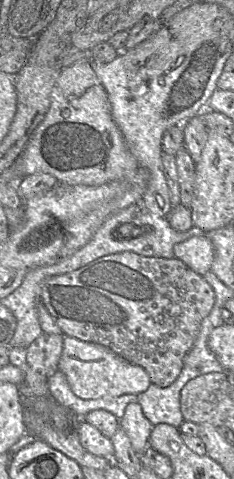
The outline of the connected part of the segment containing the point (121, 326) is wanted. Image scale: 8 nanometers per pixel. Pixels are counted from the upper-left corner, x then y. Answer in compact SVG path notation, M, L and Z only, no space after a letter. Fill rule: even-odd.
M122 252L101 257L73 272L49 277L42 284L41 302L63 335L109 348L126 361L142 367L151 384L165 388L178 378L201 323L215 304L215 294L202 276L176 258Z

